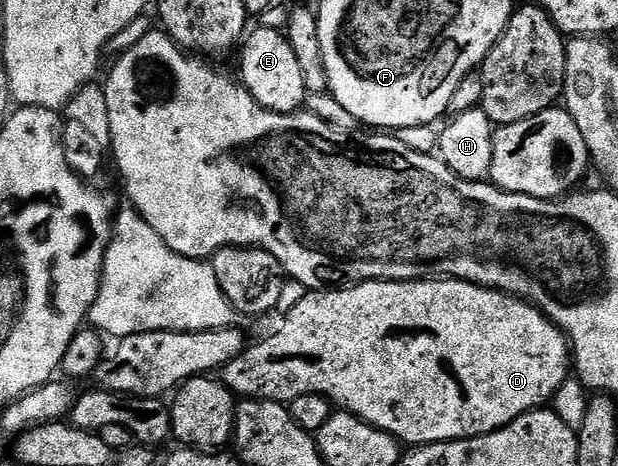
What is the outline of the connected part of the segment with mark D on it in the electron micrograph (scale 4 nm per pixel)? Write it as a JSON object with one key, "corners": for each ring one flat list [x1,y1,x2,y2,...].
{"corners":[[436,276,434,278,420,278,409,282,381,282,372,280,369,282,356,282,354,284,344,285,342,288,324,288,314,292,307,292,302,300,297,304,291,312,283,319,283,323,279,326,276,334,271,334,268,338,263,338,259,343,248,345,241,356,237,356,237,360,233,360,228,366,223,367,221,371,221,381,224,386,231,389,231,393,240,399,263,398,266,402,282,402,290,404,297,396,305,396,306,394,320,394,331,401,332,407,338,408,340,411,357,416,362,422,368,422,373,428,377,428,386,434,392,434,394,438,398,438,400,443,406,444,408,447,429,446,433,442,458,442,461,438,476,438,482,434,492,434,495,430,507,426,513,420,517,420,521,415,527,414,530,410,538,410,546,407,548,403,554,399,555,393,560,390,563,383,569,377,569,371,573,366,573,355,566,334,545,317,535,306,531,306,522,298,514,298,511,294,502,294,499,290,491,290,487,286,479,286,475,282,463,282,459,278,448,278,446,276]]}

